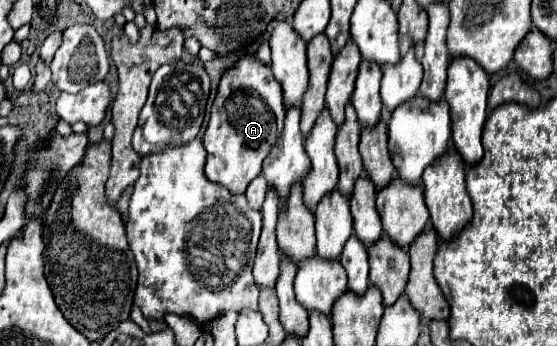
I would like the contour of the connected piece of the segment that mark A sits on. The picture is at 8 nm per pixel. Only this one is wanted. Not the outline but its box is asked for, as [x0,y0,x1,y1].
[203,55,285,193]

